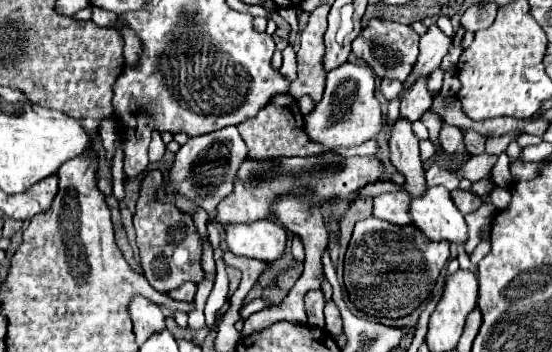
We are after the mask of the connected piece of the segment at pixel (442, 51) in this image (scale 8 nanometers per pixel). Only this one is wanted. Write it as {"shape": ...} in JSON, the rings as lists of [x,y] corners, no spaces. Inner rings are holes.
{"shape":[[[431,25],[429,31],[421,37],[421,43],[419,43],[421,53],[419,53],[417,65],[415,65],[413,73],[407,77],[407,81],[403,83],[403,91],[401,91],[399,99],[403,99],[403,95],[411,89],[411,85],[417,79],[429,77],[441,65],[441,59],[447,55],[449,45],[451,45],[451,39],[437,25]]]}

